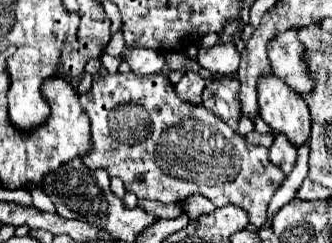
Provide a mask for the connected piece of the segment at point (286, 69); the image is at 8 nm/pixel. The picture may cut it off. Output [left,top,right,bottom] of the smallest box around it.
[267,27,313,93]

